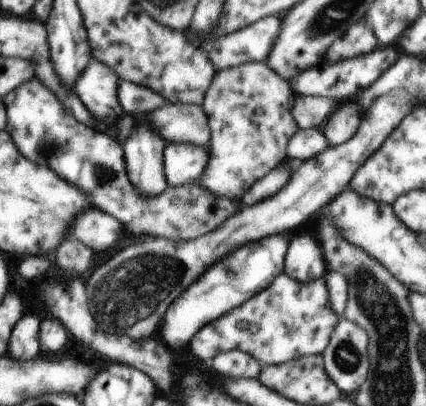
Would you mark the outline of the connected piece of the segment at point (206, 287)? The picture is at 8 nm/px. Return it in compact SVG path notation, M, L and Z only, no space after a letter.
M291 234L275 235L236 249L233 255L221 258L219 263L208 267L179 297L171 303L163 319L163 339L177 355L185 356L185 347L205 324L219 319L227 312L238 308L242 303L263 291L279 274L284 273L285 256Z

